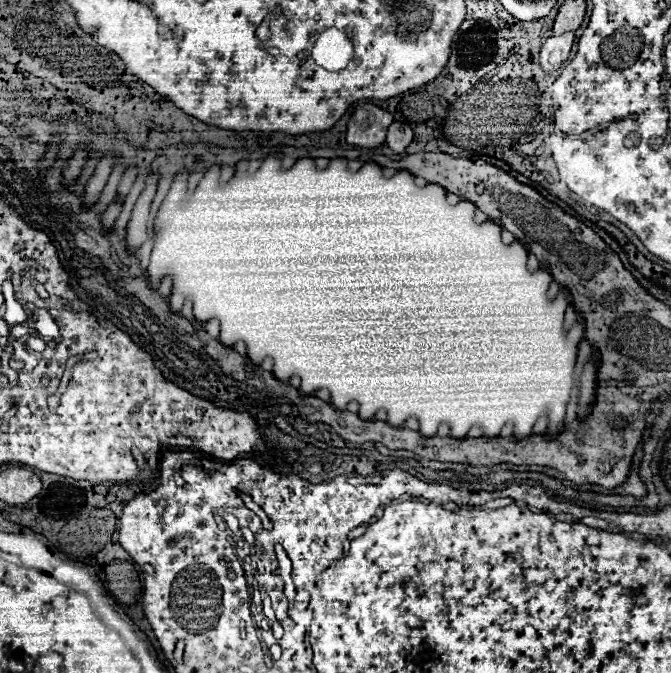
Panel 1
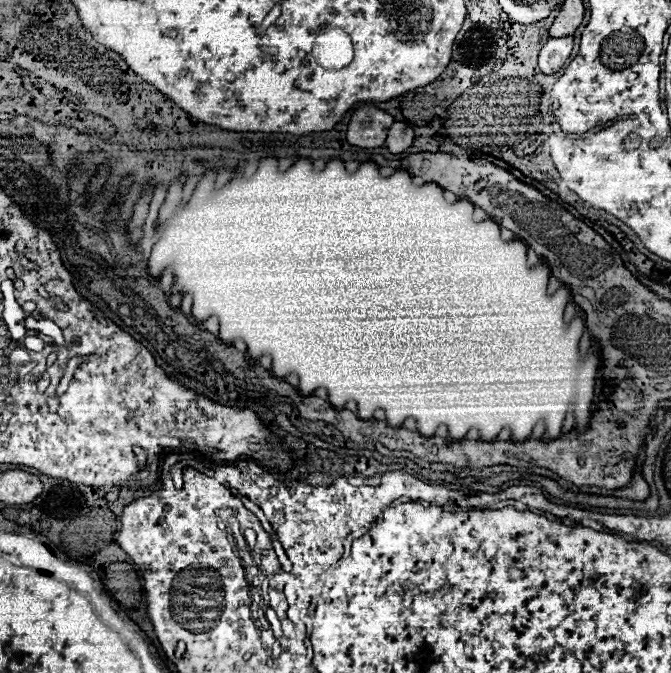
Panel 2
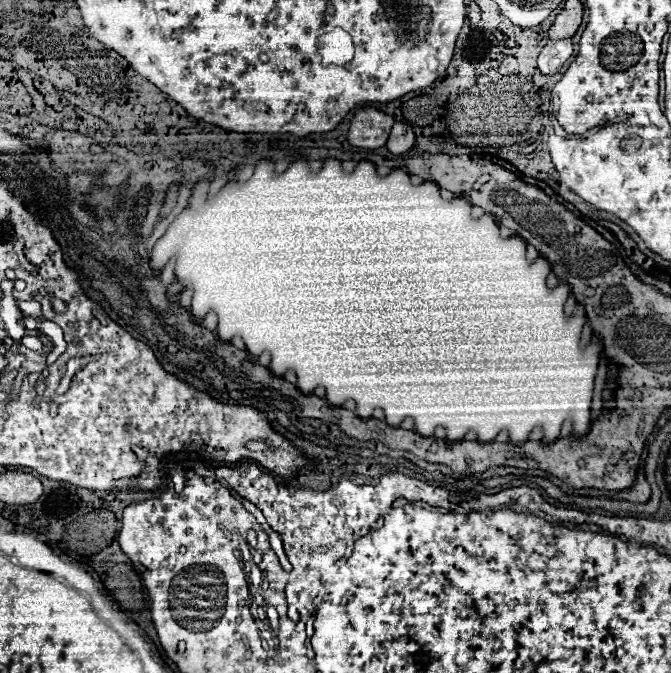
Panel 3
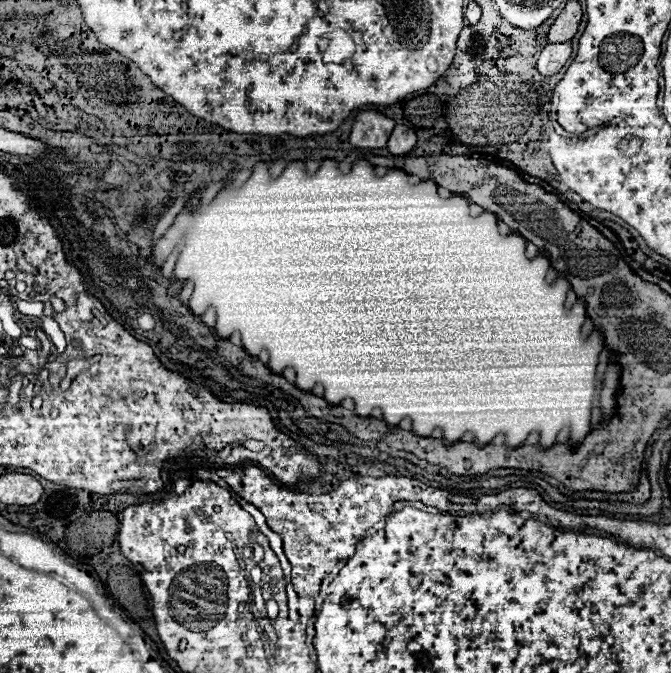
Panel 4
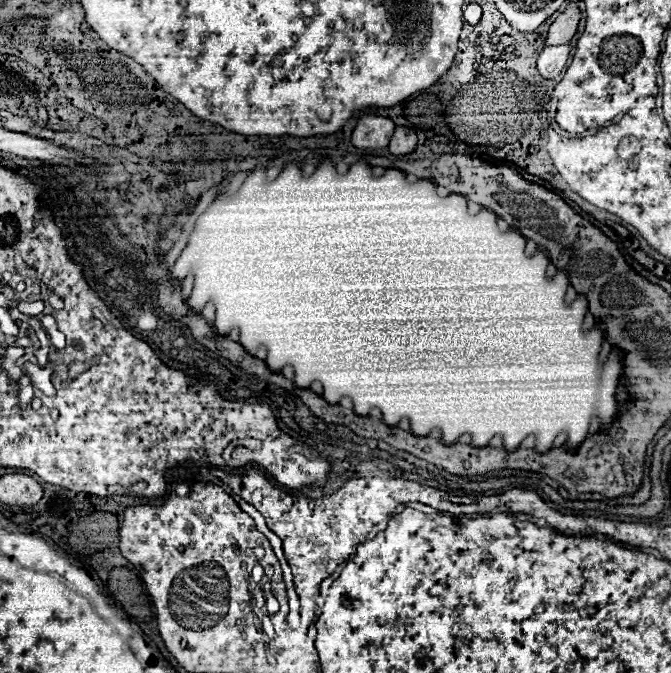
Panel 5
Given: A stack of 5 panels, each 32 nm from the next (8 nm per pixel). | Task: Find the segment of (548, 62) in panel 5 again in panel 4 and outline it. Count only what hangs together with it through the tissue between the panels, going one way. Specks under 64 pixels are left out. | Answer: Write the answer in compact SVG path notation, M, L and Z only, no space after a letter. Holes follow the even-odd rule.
M570 42L564 44L546 44L544 50L540 52L538 58L538 72L542 76L554 76L562 70L562 66L566 64L566 60L572 54L572 46Z

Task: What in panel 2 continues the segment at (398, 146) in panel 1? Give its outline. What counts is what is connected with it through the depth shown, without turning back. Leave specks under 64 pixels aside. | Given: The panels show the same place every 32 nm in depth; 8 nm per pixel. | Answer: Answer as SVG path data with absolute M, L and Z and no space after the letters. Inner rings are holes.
M394 122L386 140L388 150L392 154L402 154L412 146L412 142L414 142L414 130L404 122Z

